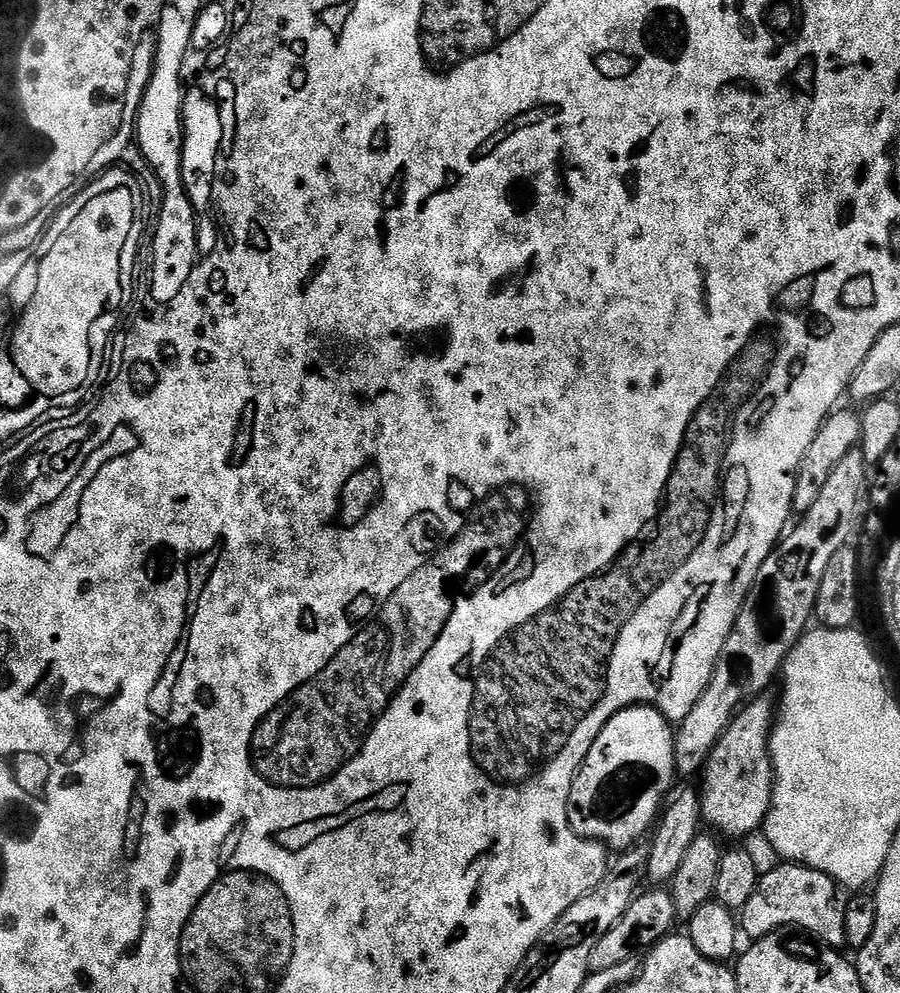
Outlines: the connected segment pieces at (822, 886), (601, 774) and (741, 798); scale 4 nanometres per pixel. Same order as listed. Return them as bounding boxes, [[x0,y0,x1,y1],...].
[[738,862,845,946],[568,706,677,850],[698,694,774,836]]

